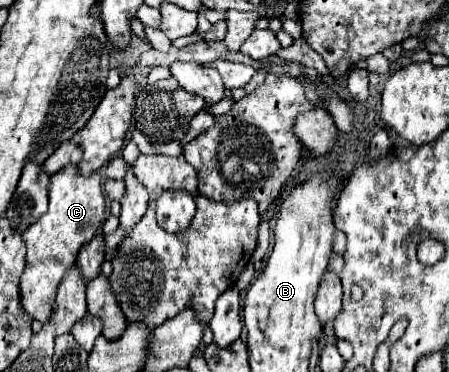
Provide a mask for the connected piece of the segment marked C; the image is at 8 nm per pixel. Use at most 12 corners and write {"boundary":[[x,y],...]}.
{"boundary":[[50,177],[22,235],[20,301],[50,319],[58,283],[106,221],[102,179]]}

